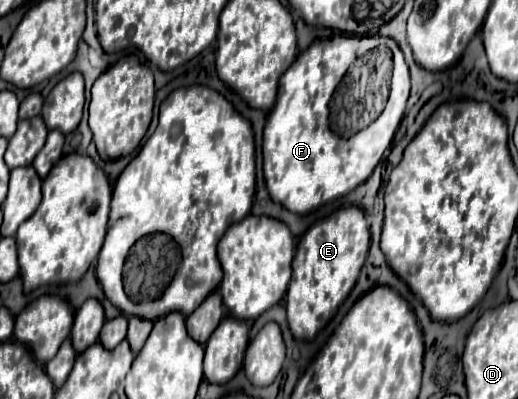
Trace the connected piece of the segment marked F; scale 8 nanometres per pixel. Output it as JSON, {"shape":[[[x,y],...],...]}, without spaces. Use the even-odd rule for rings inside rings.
{"shape":[[[333,36],[331,40],[315,40],[303,54],[297,56],[279,80],[277,104],[264,127],[263,173],[269,196],[289,212],[307,214],[319,204],[355,190],[371,176],[385,150],[391,146],[393,134],[403,118],[407,98],[409,68],[403,52],[393,40],[379,36]],[[379,44],[385,44],[395,60],[395,82],[391,82],[389,102],[381,116],[365,128],[365,136],[343,140],[331,132],[329,102],[355,58]]]}

